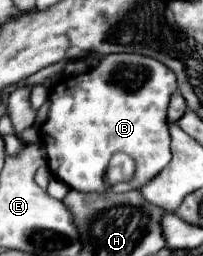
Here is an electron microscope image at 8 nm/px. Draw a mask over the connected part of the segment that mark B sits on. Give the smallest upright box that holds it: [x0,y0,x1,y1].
[41,52,177,192]

